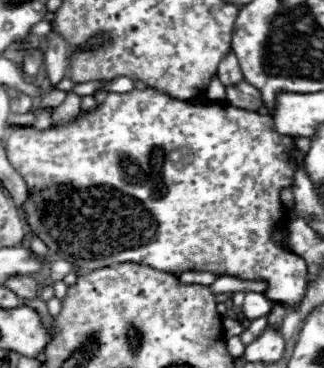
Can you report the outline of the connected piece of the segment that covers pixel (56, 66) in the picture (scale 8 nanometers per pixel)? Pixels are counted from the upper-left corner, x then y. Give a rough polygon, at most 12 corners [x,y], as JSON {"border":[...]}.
{"border":[[49,32],[47,78],[55,86],[67,74],[69,46]]}

